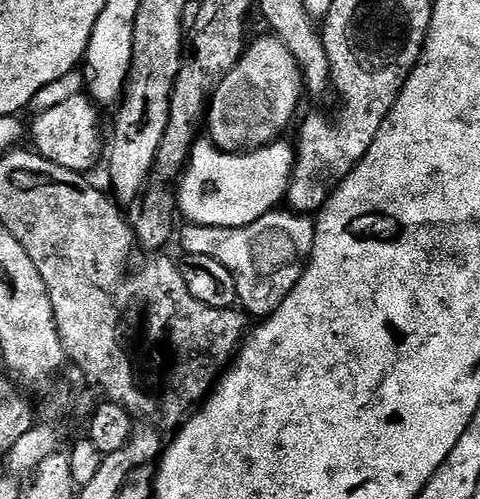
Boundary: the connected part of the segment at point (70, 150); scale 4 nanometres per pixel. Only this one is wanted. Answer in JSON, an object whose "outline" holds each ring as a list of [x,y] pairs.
{"outline":[[[83,93],[71,97],[53,109],[37,112],[33,116],[34,124],[31,127],[29,124],[28,127],[29,138],[30,135],[34,138],[33,150],[64,169],[90,173],[90,170],[104,159],[104,135],[102,139],[98,111],[100,111],[99,104],[95,103],[89,94]]]}

